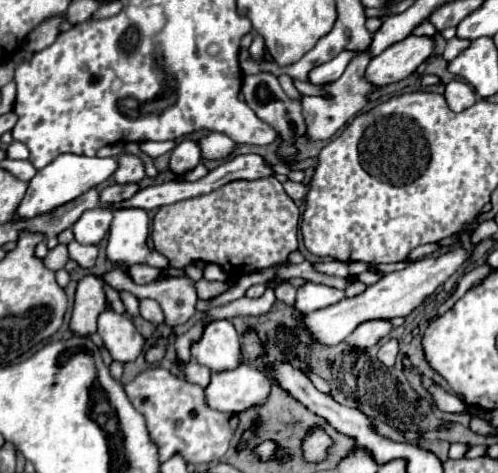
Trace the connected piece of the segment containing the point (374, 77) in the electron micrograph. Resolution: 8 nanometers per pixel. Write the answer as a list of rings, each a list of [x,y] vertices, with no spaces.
[[[410,35],[404,41],[390,45],[378,57],[372,57],[366,67],[364,79],[374,87],[396,83],[414,73],[420,67],[420,63],[426,61],[432,49],[434,39]]]

